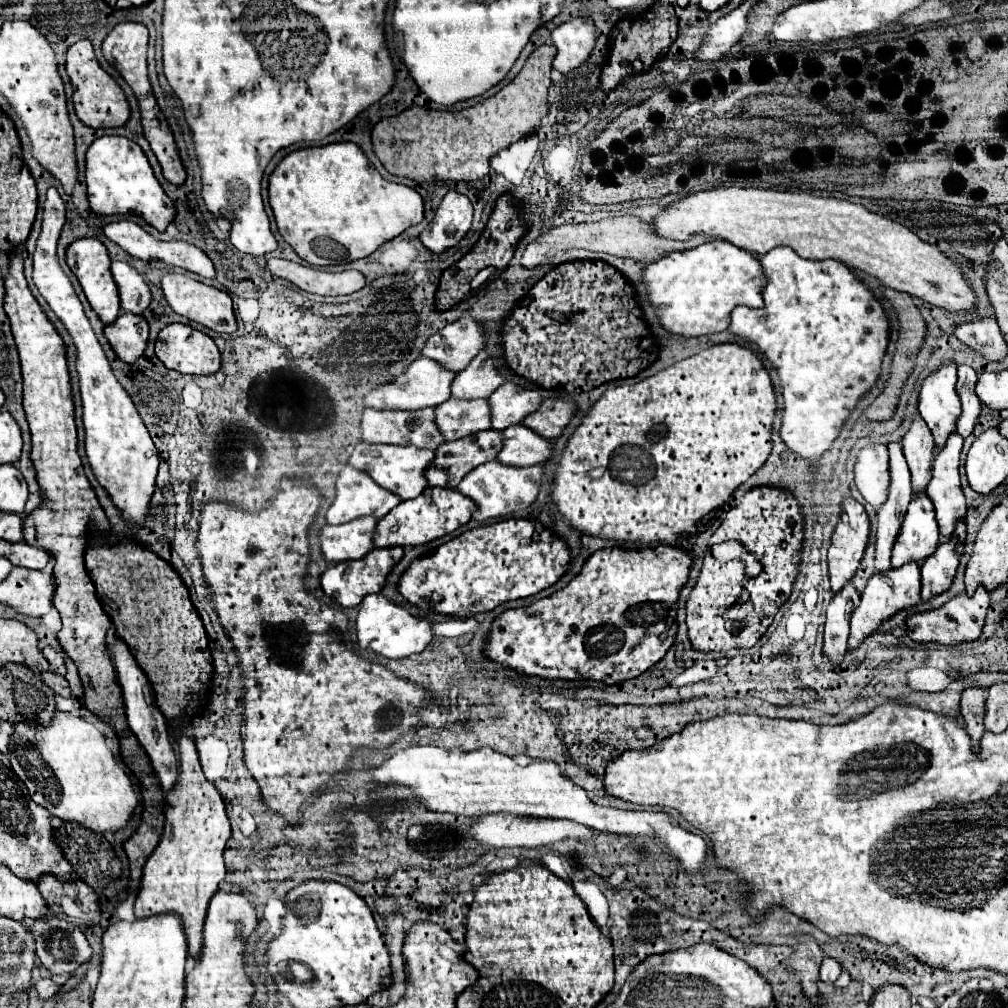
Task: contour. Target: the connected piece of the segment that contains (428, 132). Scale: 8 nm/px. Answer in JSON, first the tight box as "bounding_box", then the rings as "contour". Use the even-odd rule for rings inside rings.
{"bounding_box":[372,46,556,182],"contour":[[[538,46],[526,60],[520,74],[498,94],[458,112],[440,112],[412,106],[398,116],[382,118],[372,130],[372,146],[382,166],[394,174],[416,182],[434,180],[480,180],[490,172],[490,158],[502,148],[532,136],[548,112],[546,96],[556,46]]]}

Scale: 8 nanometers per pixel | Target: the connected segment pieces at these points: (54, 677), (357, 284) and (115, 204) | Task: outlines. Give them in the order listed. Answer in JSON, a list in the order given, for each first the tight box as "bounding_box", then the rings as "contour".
[{"bounding_box":[40,672,70,698],"contour":[[[42,672],[40,678],[42,678],[42,682],[48,684],[48,688],[52,688],[56,694],[66,696],[66,698],[70,696],[70,688],[68,688],[68,682],[66,682],[64,676],[58,676],[58,674],[54,674],[54,672]]]},{"bounding_box":[268,258,366,296],"contour":[[[270,258],[268,268],[274,276],[280,276],[280,278],[296,284],[300,290],[320,294],[320,296],[352,294],[366,284],[366,278],[356,270],[332,274],[332,272],[322,272],[318,268],[302,266],[298,262],[280,260],[280,258]]]},{"bounding_box":[86,136,174,232],"contour":[[[100,136],[86,152],[86,188],[90,210],[96,214],[140,214],[152,228],[164,232],[174,218],[174,204],[154,178],[142,148],[124,136]]]}]

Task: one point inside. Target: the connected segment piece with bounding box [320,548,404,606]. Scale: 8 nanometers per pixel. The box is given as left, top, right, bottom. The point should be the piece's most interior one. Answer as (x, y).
(348, 582)

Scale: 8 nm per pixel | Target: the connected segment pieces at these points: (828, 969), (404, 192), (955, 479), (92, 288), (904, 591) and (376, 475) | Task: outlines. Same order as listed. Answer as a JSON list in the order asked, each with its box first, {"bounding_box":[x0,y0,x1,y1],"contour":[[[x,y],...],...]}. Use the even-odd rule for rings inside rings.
[{"bounding_box":[822,958,840,984],"contour":[[[824,958],[824,962],[822,962],[822,978],[824,978],[824,982],[834,984],[834,980],[836,980],[838,974],[840,974],[840,968],[836,968],[838,964],[830,964],[830,962],[836,962],[836,960]]]},{"bounding_box":[268,142,424,266],"contour":[[[334,142],[326,146],[300,148],[290,152],[280,160],[276,170],[270,174],[268,190],[278,232],[302,260],[316,266],[328,266],[336,260],[350,262],[370,256],[380,244],[396,238],[406,228],[418,224],[424,216],[424,204],[420,194],[408,186],[386,182],[380,176],[380,172],[368,162],[366,154],[352,142]],[[316,238],[330,238],[338,244],[318,244],[318,250],[314,250],[312,242]]]},{"bounding_box":[926,432,966,538],"contour":[[[958,432],[948,436],[944,448],[938,450],[932,464],[932,478],[928,482],[926,494],[934,504],[936,520],[940,526],[940,534],[950,538],[954,532],[956,520],[966,516],[966,502],[960,486],[960,450],[964,438]]]},{"bounding_box":[66,238,120,324],"contour":[[[80,238],[74,240],[66,250],[66,264],[76,274],[76,278],[82,284],[82,290],[92,306],[92,310],[98,314],[98,318],[104,324],[112,324],[120,314],[120,300],[118,300],[118,288],[114,284],[114,278],[110,274],[110,258],[106,246],[96,238]]]},{"bounding_box":[848,562,920,648],"contour":[[[908,562],[900,568],[888,568],[888,572],[874,572],[860,594],[858,608],[854,608],[852,612],[852,620],[850,620],[852,630],[848,638],[848,648],[856,648],[864,640],[864,636],[872,634],[880,626],[884,618],[890,618],[898,610],[914,606],[918,602],[920,602],[920,568],[916,562]]]},{"bounding_box":[348,444,434,500],"contour":[[[358,444],[348,460],[348,466],[366,472],[376,484],[386,488],[388,492],[400,496],[402,500],[410,500],[422,494],[428,486],[424,478],[424,470],[434,458],[434,450],[422,450],[414,446],[388,446],[388,444]]]}]

